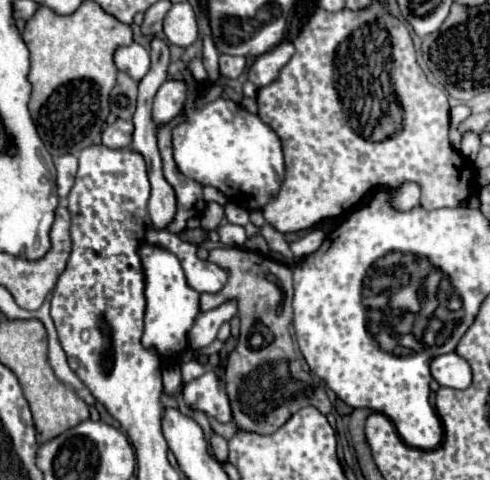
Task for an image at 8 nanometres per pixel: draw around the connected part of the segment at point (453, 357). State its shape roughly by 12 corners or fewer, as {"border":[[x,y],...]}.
{"border":[[456,353],[434,357],[432,377],[442,387],[466,389],[468,361]]}

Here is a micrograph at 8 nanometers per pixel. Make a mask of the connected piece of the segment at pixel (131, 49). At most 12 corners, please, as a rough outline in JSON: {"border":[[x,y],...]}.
{"border":[[132,43],[114,53],[114,63],[140,81],[150,69],[150,53]]}

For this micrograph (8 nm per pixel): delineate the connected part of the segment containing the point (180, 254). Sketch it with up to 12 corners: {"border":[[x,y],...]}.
{"border":[[146,227],[146,241],[180,259],[188,285],[218,293],[230,277],[198,259],[196,245],[166,229]]}

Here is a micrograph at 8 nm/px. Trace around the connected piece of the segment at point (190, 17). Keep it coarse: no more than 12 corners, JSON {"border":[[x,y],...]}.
{"border":[[188,1],[172,5],[164,19],[170,43],[188,47],[198,23]]}

